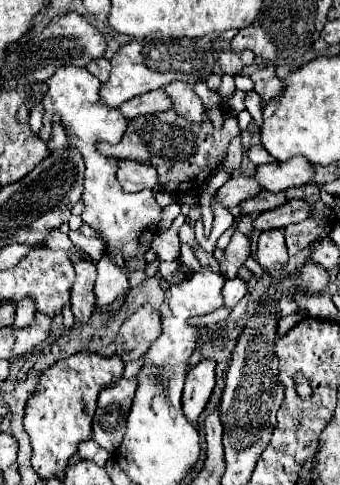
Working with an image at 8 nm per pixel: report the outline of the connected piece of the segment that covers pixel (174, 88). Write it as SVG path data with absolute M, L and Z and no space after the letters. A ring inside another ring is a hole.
M175 81L175 83L167 85L167 89L163 89L163 91L167 91L171 95L175 111L181 117L187 117L193 123L203 123L207 119L205 117L205 107L203 107L199 95L193 91L191 85Z

